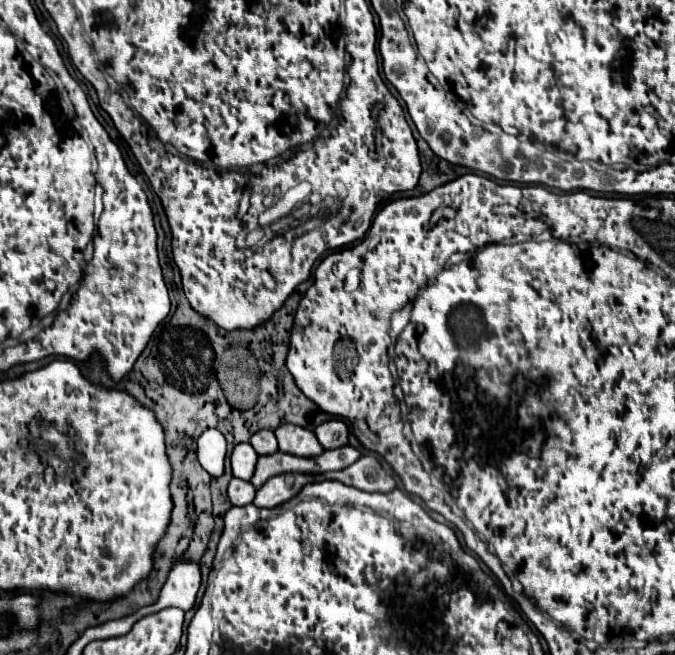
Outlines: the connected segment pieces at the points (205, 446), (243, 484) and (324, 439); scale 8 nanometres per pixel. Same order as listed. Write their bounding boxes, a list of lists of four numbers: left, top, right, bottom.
[[198,429,226,475],[228,479,256,505],[314,419,350,449]]

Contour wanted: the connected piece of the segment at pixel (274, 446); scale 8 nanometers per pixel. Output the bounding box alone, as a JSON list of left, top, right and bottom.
[250,429,278,455]

